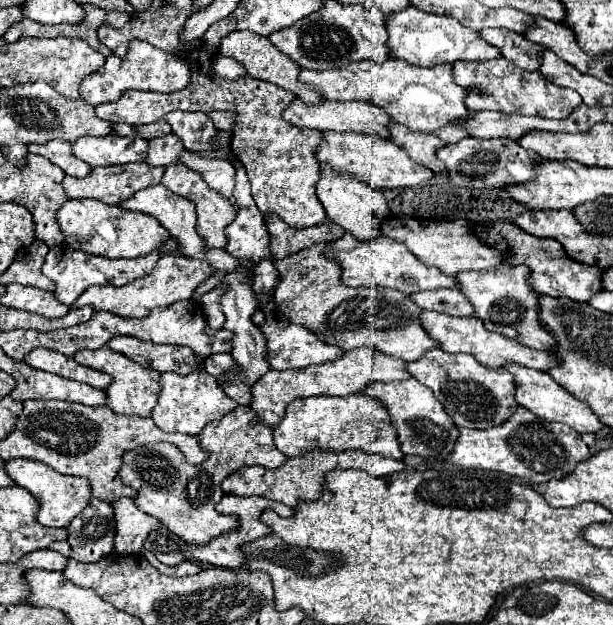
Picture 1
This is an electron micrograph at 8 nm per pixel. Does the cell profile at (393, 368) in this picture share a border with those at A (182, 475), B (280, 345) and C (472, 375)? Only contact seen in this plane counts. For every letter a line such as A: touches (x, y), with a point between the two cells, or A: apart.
A: touches (259, 417)
B: touches (306, 366)
C: touches (407, 369)

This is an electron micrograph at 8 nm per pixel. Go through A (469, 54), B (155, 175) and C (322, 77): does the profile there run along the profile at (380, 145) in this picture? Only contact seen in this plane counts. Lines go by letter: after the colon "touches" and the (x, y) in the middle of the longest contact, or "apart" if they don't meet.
A: apart
B: apart
C: apart

